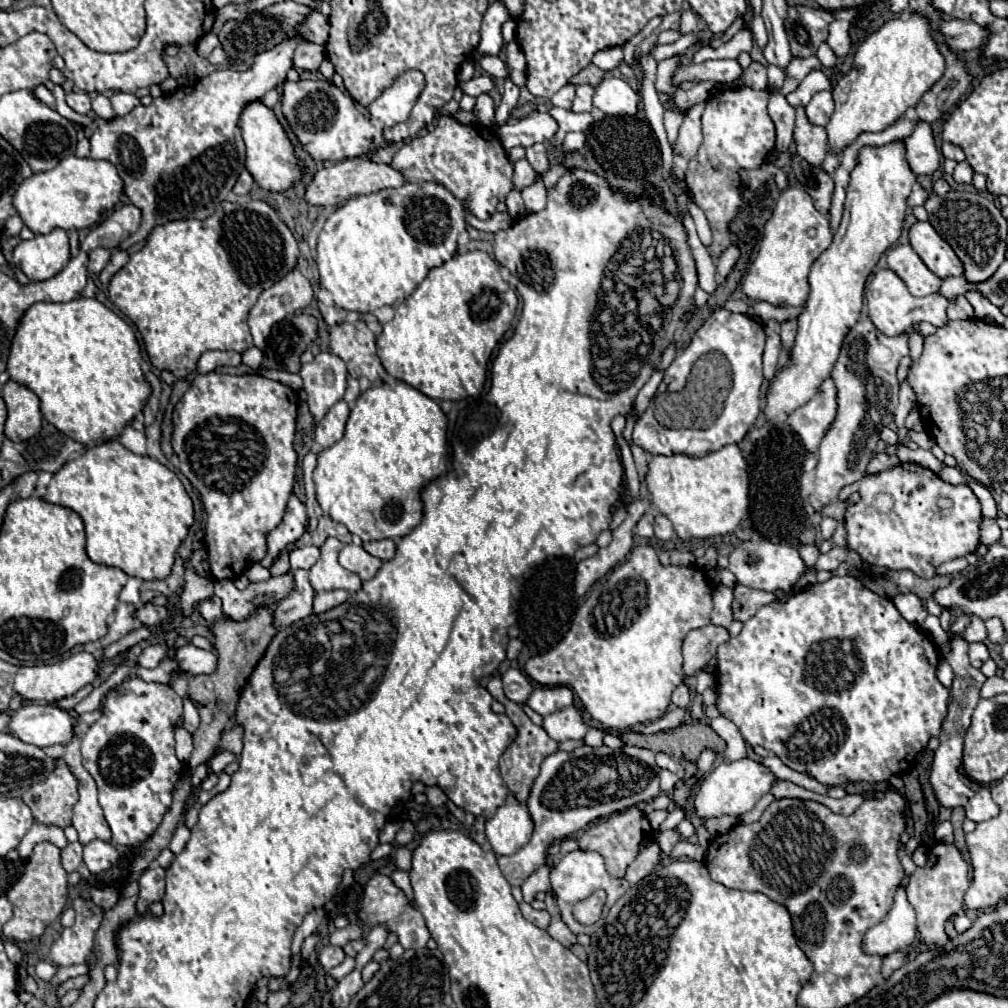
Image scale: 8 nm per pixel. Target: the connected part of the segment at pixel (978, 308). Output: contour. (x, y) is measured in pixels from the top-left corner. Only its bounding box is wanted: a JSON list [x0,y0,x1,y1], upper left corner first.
[965,290,1005,324]

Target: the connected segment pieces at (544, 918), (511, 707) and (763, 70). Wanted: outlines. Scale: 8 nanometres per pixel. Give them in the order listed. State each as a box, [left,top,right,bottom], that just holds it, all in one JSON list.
[[519,902,551,928],[487,676,559,804],[741,62,767,90]]

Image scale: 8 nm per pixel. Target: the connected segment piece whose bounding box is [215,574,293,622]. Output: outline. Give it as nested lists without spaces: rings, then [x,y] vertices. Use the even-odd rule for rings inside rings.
[[[291,574],[249,584],[245,590],[237,590],[231,580],[215,582],[215,594],[223,600],[223,614],[237,622],[249,618],[259,606],[275,606],[281,598],[287,598],[291,592],[293,592]]]

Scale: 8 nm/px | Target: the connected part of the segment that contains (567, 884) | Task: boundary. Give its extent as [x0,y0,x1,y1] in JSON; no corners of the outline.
[551,850,629,934]

